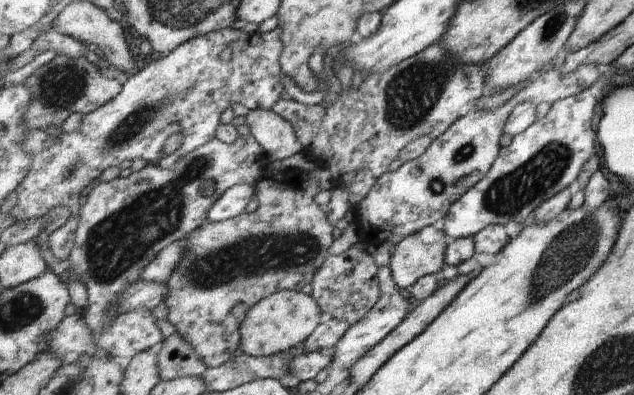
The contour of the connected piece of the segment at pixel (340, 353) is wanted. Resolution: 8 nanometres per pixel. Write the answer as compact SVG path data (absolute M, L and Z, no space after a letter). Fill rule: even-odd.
M378 267L378 279L380 282L380 297L377 304L369 311L369 314L359 322L350 326L345 336L334 347L334 360L332 365L340 369L349 370L354 364L375 348L380 342L383 342L398 326L401 324L409 312L409 300L401 296L398 286L392 277L392 268Z

